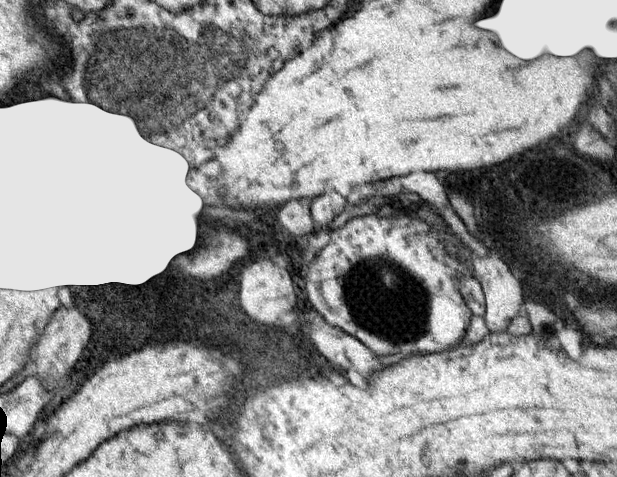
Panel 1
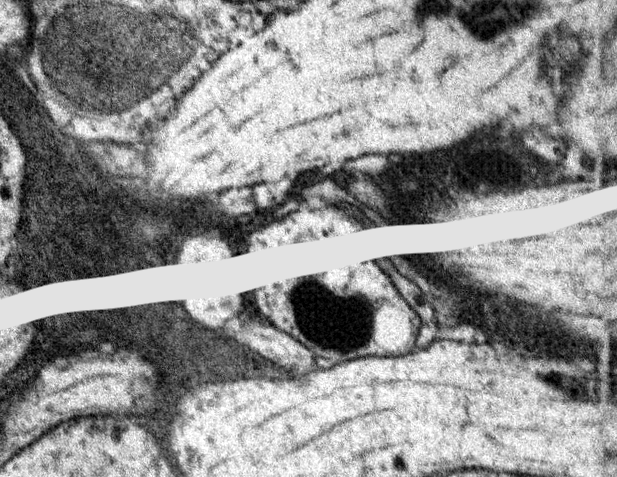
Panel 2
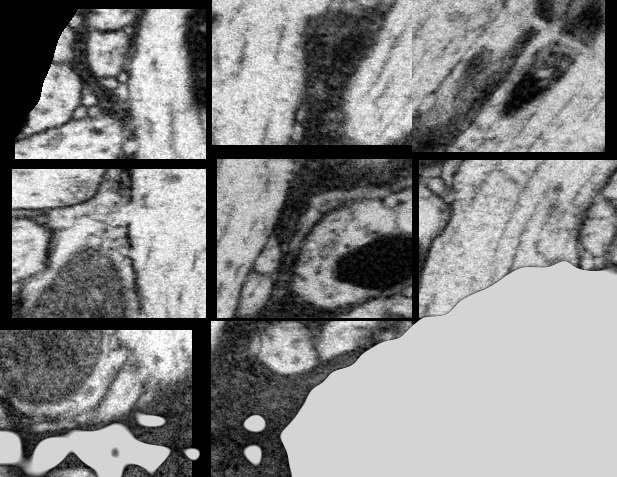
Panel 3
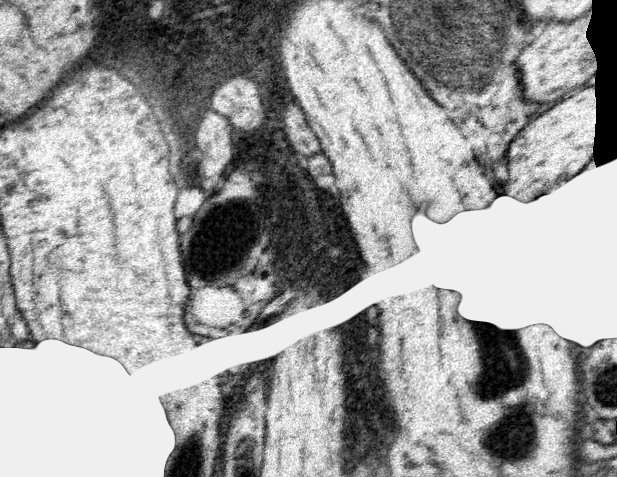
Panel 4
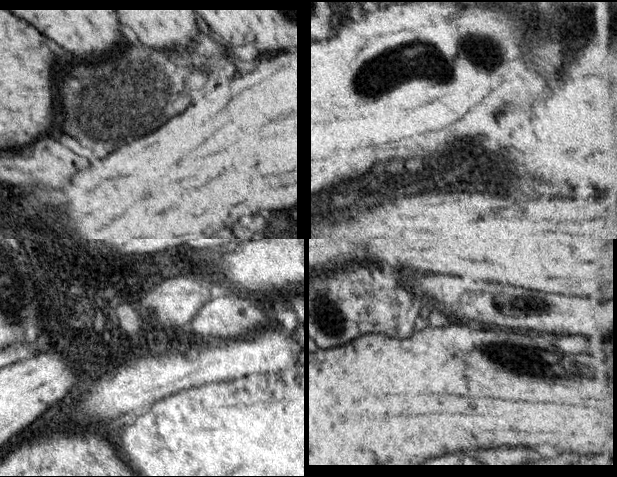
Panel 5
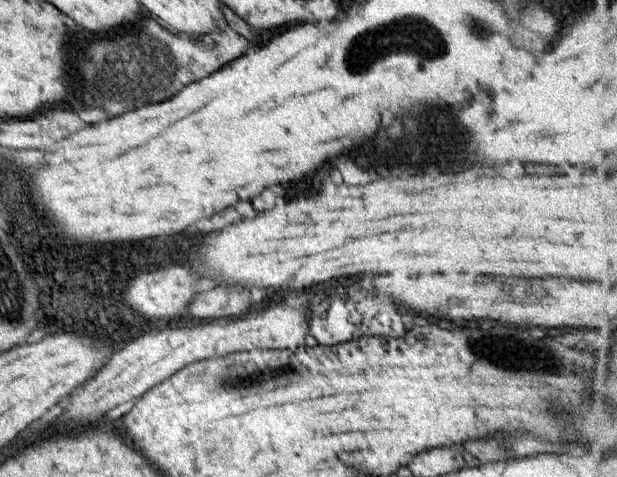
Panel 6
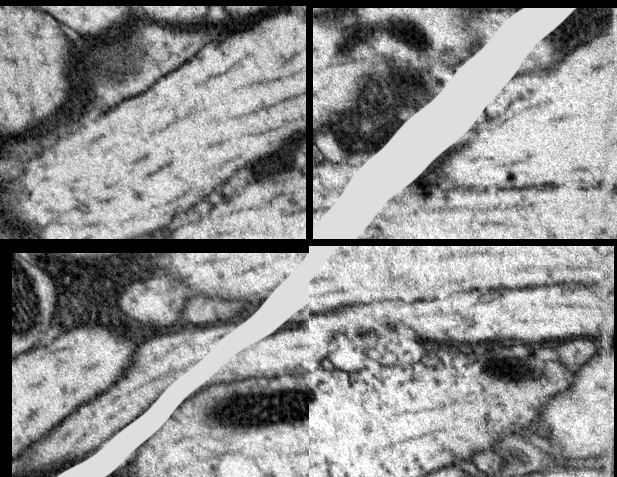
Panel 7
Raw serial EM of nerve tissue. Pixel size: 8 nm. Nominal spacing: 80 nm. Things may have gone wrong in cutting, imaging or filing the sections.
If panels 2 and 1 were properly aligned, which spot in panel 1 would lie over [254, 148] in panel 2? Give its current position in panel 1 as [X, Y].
[303, 165]

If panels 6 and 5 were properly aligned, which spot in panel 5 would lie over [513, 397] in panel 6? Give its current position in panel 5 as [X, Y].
[515, 396]

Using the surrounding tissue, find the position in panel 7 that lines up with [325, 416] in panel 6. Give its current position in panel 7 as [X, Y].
[334, 443]

